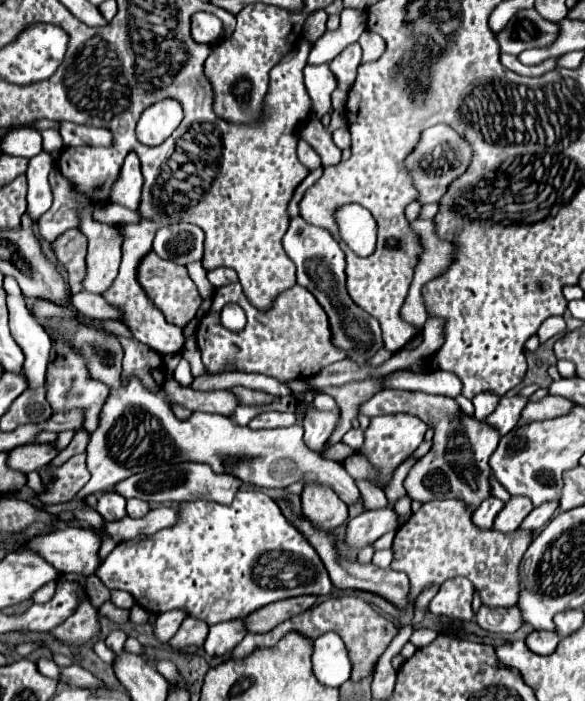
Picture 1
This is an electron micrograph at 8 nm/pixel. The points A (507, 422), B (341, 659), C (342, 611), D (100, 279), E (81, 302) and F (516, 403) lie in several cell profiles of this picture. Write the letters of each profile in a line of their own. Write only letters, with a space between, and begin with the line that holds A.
A F
B
C
D
E

